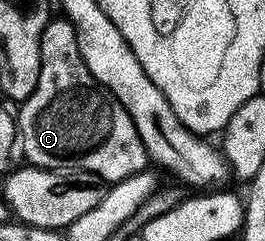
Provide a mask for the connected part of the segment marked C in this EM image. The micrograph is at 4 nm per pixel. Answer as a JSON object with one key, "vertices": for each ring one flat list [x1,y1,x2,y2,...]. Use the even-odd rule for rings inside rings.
{"vertices":[[63,18,49,19,46,30,42,30,38,86,34,86,34,94,19,105,16,127,23,159,37,168,89,172,105,182,115,182,145,171,150,164,130,114,126,114,122,105,96,81,94,74,86,70,86,62,82,62,82,54,78,54,74,26]]}

